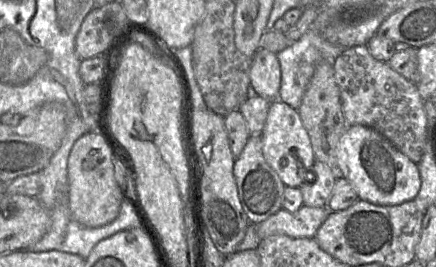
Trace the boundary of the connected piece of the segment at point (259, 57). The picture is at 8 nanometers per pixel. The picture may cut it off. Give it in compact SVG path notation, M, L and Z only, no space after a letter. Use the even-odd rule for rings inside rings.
M259 47L252 57L250 84L257 95L269 100L277 100L281 85L279 60L273 52Z

